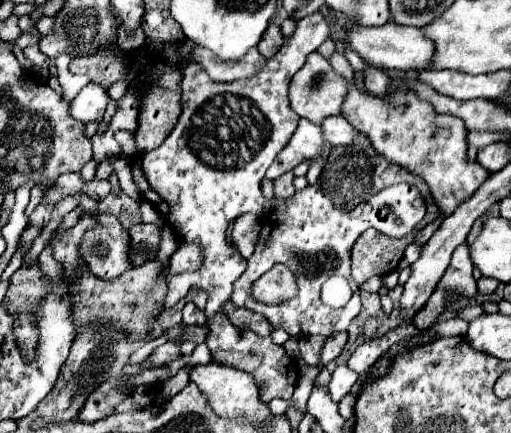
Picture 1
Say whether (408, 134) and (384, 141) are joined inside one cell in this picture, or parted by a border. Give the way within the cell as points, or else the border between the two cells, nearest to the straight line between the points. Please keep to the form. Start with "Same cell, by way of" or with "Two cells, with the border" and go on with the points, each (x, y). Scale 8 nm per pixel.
Same cell, by way of (396, 142)

